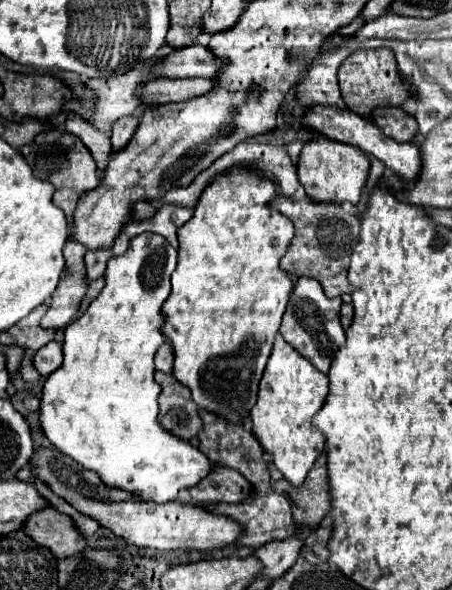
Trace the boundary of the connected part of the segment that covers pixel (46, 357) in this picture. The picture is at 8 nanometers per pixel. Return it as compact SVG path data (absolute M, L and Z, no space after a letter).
M50 341L42 349L38 349L38 353L34 353L34 369L42 377L48 377L60 365L62 365L62 347L56 341Z

